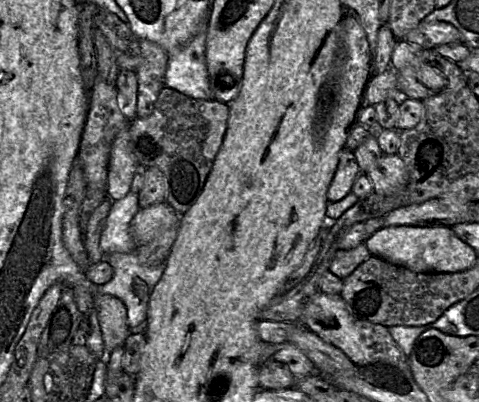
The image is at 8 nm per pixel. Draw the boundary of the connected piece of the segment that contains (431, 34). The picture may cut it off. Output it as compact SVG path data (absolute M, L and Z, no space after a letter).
M420 22L418 26L411 29L404 39L422 48L433 49L438 45L450 42L462 42L460 31L447 22Z

